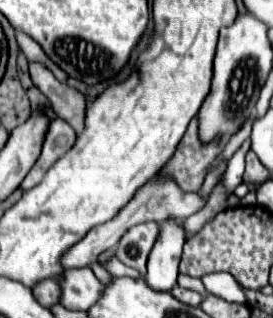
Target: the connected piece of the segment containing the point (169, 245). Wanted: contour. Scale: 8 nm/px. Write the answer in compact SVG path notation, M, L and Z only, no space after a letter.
M175 220L161 224L161 234L149 254L147 274L143 280L149 288L159 292L169 292L177 284L177 268L181 258L181 248L185 244L185 232L175 224Z

